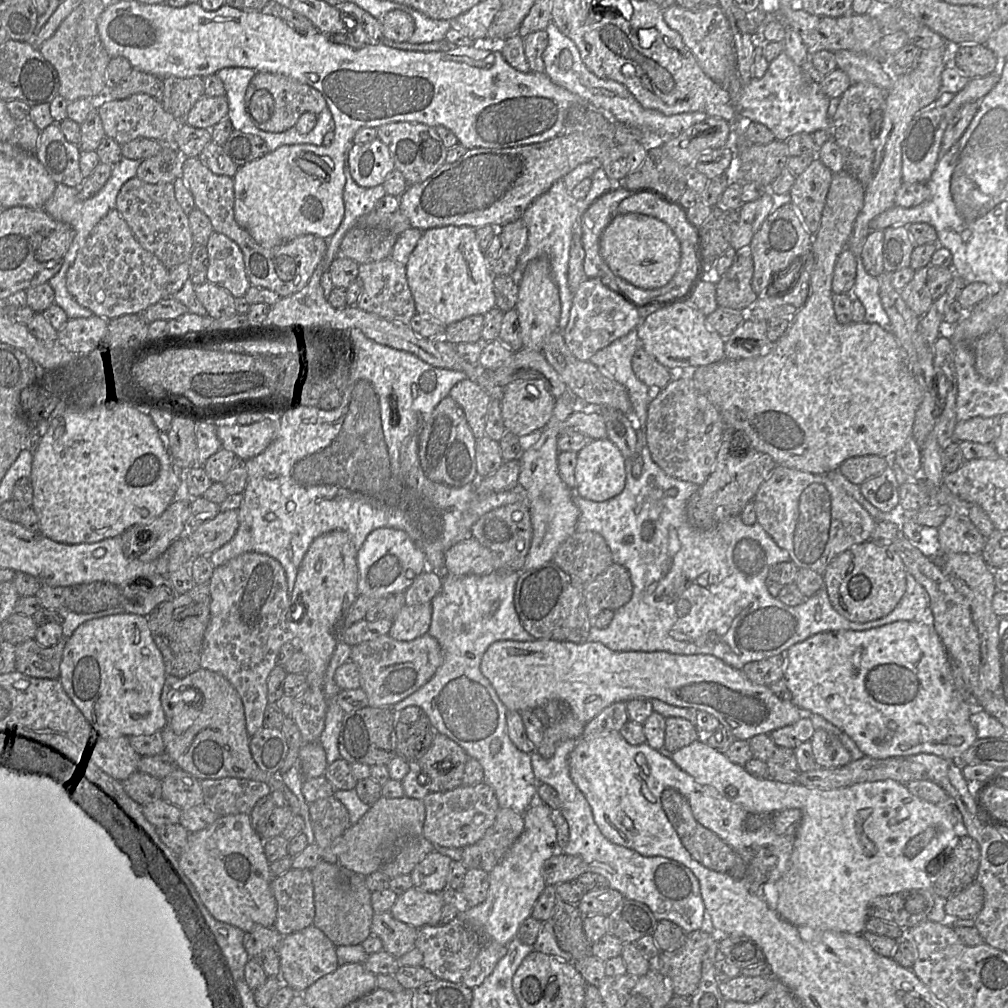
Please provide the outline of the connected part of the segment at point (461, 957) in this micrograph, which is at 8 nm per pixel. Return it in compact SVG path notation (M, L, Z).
M459 915L447 924L427 925L418 929L414 947L423 955L422 967L437 979L473 989L492 973L499 960L506 955L507 946L484 941Z

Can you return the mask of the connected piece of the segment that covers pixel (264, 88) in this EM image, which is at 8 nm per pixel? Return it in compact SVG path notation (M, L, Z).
M257 72L249 83L246 96L246 112L252 123L266 132L280 133L295 127L299 118L306 112L319 115L327 102L316 89L297 80L267 72Z

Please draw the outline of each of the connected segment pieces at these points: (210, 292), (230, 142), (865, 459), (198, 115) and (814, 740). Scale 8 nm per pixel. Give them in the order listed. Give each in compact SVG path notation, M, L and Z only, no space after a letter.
M205 281L194 285L194 291L209 317L219 319L237 313L235 298L227 289Z
M235 129L222 147L237 167L258 160L269 153L269 148L262 138Z
M865 455L847 459L838 471L853 484L861 485L870 478L881 475L888 466L892 466L889 458Z
M203 95L190 109L184 123L195 128L211 129L226 117L228 117L228 100L225 95Z
M816 729L810 741L817 767L837 768L852 761L839 738L825 730Z

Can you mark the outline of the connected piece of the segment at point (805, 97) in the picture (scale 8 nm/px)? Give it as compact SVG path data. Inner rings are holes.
M782 52L769 63L762 78L753 78L742 86L735 110L743 125L745 122L763 124L773 133L775 140L787 141L792 135L812 135L818 130L829 131L832 138L832 118L827 115L829 101L820 84Z

